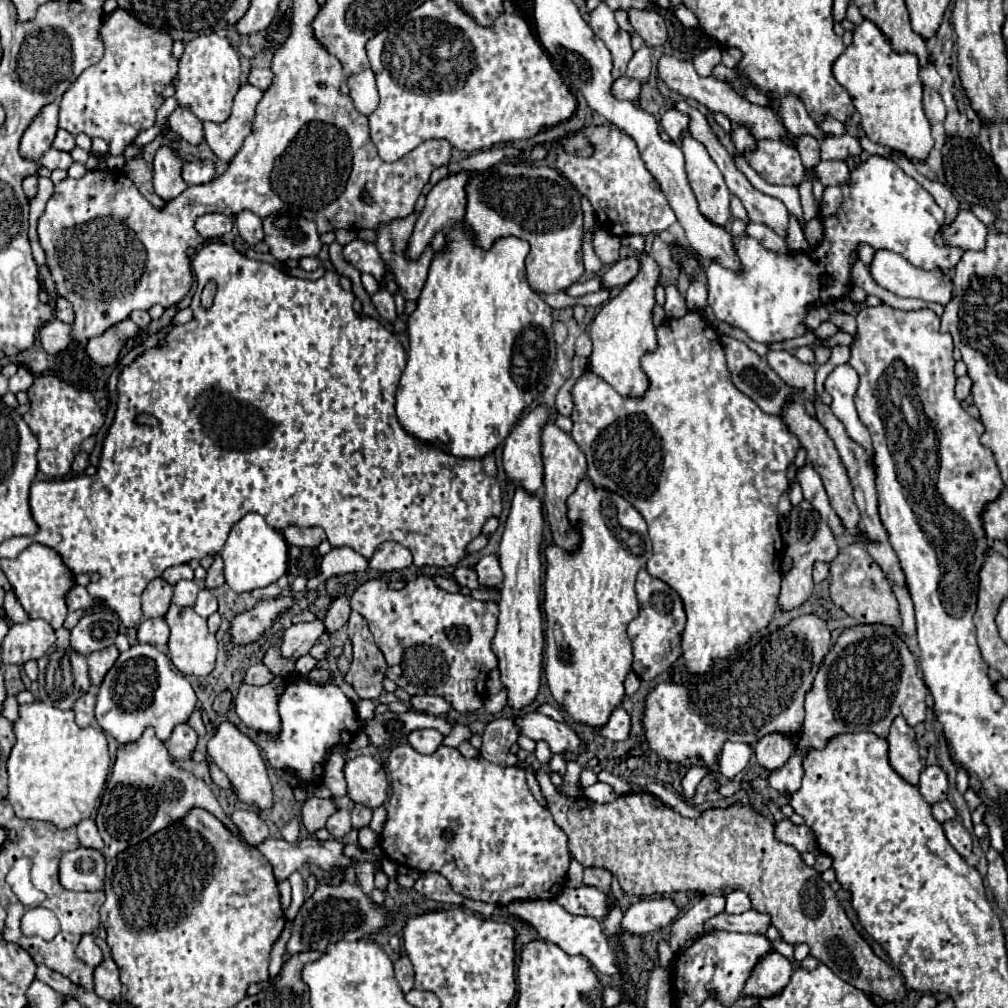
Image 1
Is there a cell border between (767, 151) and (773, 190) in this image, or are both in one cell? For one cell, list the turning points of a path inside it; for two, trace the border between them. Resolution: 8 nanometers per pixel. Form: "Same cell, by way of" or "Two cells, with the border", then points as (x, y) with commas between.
Two cells, with the border (744, 156), (749, 165), (767, 183), (798, 186)

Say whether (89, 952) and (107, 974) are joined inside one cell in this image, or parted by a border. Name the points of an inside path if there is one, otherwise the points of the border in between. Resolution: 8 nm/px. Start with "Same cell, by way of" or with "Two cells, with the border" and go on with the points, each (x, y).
Two cells, with the border (94, 968), (100, 965), (104, 959), (103, 950), (96, 945), (95, 937)

